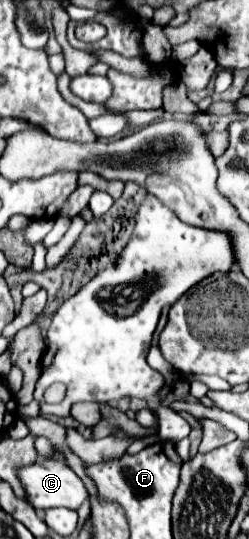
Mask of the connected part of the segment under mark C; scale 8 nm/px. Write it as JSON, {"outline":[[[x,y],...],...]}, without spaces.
{"outline":[[[41,459],[33,465],[19,469],[19,479],[27,491],[27,501],[35,509],[67,507],[79,509],[89,491],[85,483],[75,475],[75,471],[65,463],[55,459]]]}

